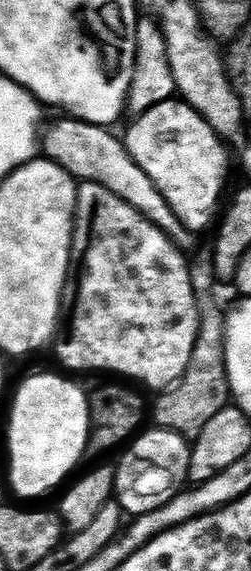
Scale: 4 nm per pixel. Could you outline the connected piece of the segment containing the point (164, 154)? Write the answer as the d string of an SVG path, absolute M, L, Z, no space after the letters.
M172 97L166 99L143 116L140 116L131 127L131 132L125 135L127 152L137 161L139 168L150 177L153 185L169 201L173 213L177 213L180 221L189 230L202 232L203 219L207 219L215 211L215 206L223 199L223 190L227 187L227 174L231 171L231 159L227 156L228 144L219 138L217 132L188 104Z

